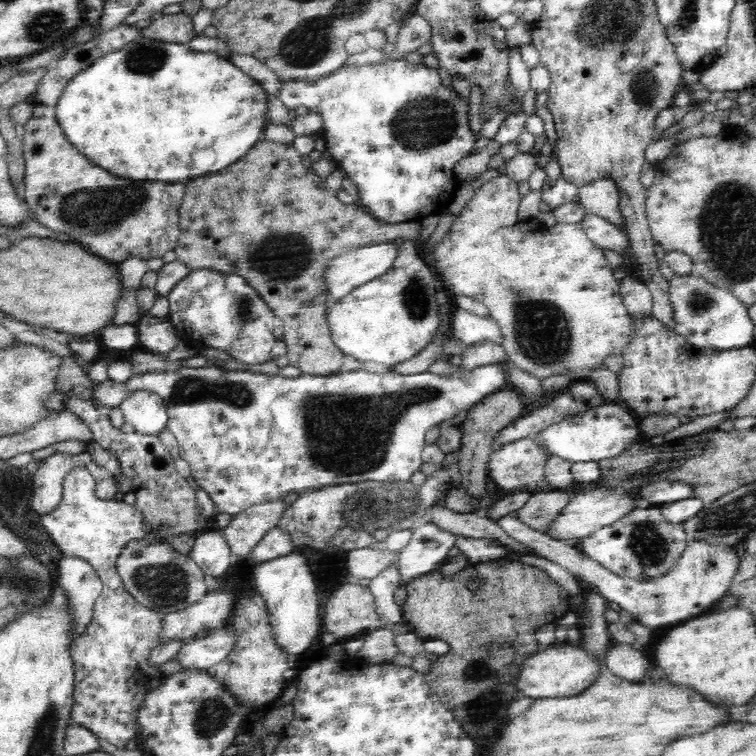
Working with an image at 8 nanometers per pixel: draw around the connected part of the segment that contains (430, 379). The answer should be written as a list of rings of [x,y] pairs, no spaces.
[[[504,362],[488,365],[480,365],[478,368],[472,368],[472,372],[464,372],[460,378],[456,378],[456,374],[452,376],[440,376],[430,374],[430,372],[412,373],[402,376],[389,370],[386,374],[372,374],[372,372],[362,370],[341,372],[338,374],[332,373],[328,376],[312,376],[299,375],[294,378],[282,377],[279,375],[269,374],[254,374],[248,371],[226,371],[221,367],[199,367],[188,368],[182,367],[178,371],[170,372],[147,372],[147,374],[133,374],[126,382],[114,382],[109,378],[103,382],[94,385],[91,392],[91,399],[84,399],[85,402],[99,403],[103,406],[110,406],[111,409],[116,408],[122,400],[135,389],[150,389],[155,392],[166,403],[168,409],[167,429],[175,436],[179,446],[179,456],[186,460],[190,465],[191,475],[196,480],[199,488],[203,488],[207,495],[213,500],[215,514],[230,514],[240,512],[242,509],[248,508],[250,505],[257,504],[258,501],[272,501],[278,497],[286,498],[287,494],[294,492],[300,494],[304,492],[304,488],[324,488],[330,484],[344,484],[344,482],[356,483],[364,481],[378,481],[385,483],[399,483],[402,481],[410,481],[410,476],[414,472],[420,470],[423,464],[422,448],[426,442],[424,436],[438,422],[454,418],[456,414],[466,412],[472,408],[472,404],[476,404],[484,396],[488,396],[494,389],[501,388],[506,384],[506,367]]]

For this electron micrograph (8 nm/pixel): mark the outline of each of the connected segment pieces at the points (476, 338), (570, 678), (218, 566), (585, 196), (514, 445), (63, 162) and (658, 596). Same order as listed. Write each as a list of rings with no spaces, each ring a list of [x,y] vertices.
[[[454,306],[452,315],[451,334],[467,347],[486,340],[501,345],[505,343],[501,338],[501,329],[491,317],[476,316],[458,306]]]
[[[558,644],[526,658],[516,686],[524,696],[530,696],[534,700],[546,696],[576,696],[597,680],[599,672],[600,665],[584,647]]]
[[[215,526],[196,535],[188,556],[196,561],[200,570],[204,571],[204,576],[211,575],[217,579],[226,575],[234,561],[228,542],[224,539],[222,531]]]
[[[600,178],[579,188],[578,205],[586,215],[603,217],[614,225],[625,226],[619,206],[619,190],[609,178]]]
[[[524,437],[511,443],[500,445],[489,456],[488,474],[491,480],[496,483],[501,492],[512,492],[512,490],[522,490],[522,488],[533,488],[533,492],[547,491],[548,485],[550,490],[555,490],[546,479],[548,451],[544,452],[543,448],[536,444],[534,439]]]
[[[32,117],[26,121],[26,124],[20,126],[20,131],[23,140],[23,156],[25,159],[25,173],[24,173],[24,197],[25,201],[29,205],[30,213],[32,213],[33,219],[38,223],[48,226],[50,230],[56,230],[56,232],[66,232],[70,236],[74,236],[76,240],[80,240],[82,244],[88,246],[88,250],[94,254],[98,254],[100,258],[106,258],[106,260],[112,264],[118,265],[120,262],[124,262],[126,258],[144,260],[145,263],[152,258],[163,258],[163,256],[170,251],[175,251],[178,244],[180,226],[179,226],[179,210],[183,202],[186,186],[180,181],[160,181],[158,182],[130,182],[130,180],[122,180],[122,178],[116,178],[112,176],[110,172],[102,170],[100,166],[94,166],[87,156],[84,156],[74,144],[67,139],[64,134],[63,128],[59,125],[57,118],[48,117]]]
[[[506,515],[496,521],[517,542],[532,548],[539,556],[568,568],[572,576],[598,588],[609,603],[616,602],[616,607],[622,606],[622,609],[632,614],[634,620],[650,628],[678,624],[704,614],[708,608],[714,608],[720,598],[728,593],[732,578],[740,566],[738,552],[732,546],[726,548],[719,543],[690,540],[668,572],[648,580],[634,580],[610,572],[578,550],[578,546],[569,546],[568,542],[561,542],[558,538],[550,538],[543,532],[531,529],[518,520],[518,517]]]

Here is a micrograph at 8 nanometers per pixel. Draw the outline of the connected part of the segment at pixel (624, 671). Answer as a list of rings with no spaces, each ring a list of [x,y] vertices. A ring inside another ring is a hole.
[[[616,641],[612,642],[605,660],[612,673],[629,682],[642,682],[648,669],[654,668],[648,656],[635,645]]]

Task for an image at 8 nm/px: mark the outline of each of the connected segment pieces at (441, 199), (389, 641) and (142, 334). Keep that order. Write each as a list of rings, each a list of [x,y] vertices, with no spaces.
[[[406,59],[396,61],[386,61],[379,65],[342,66],[336,72],[332,72],[317,81],[281,81],[280,94],[278,98],[288,109],[296,109],[296,106],[306,106],[309,110],[320,114],[323,123],[322,137],[325,140],[327,151],[332,154],[332,158],[340,164],[340,169],[344,176],[352,179],[357,187],[358,200],[356,201],[363,210],[370,214],[373,219],[381,223],[400,224],[409,221],[416,222],[418,218],[428,217],[428,214],[444,215],[448,212],[454,200],[454,188],[456,188],[456,178],[454,178],[453,166],[465,156],[472,155],[474,146],[474,134],[468,128],[468,102],[462,100],[452,88],[444,88],[440,84],[438,69],[428,67],[424,63],[410,64]]]
[[[377,628],[365,633],[364,643],[359,650],[359,657],[368,660],[371,664],[392,663],[392,660],[400,654],[396,647],[394,631]]]
[[[144,314],[136,326],[139,347],[152,352],[170,352],[180,341],[174,326],[166,317],[154,318],[154,316]]]

